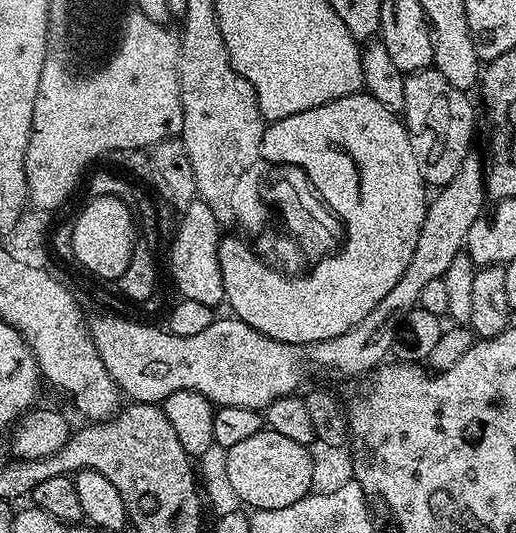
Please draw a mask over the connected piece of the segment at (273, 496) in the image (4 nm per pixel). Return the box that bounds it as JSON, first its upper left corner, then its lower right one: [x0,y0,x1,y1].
[226,430,313,512]

